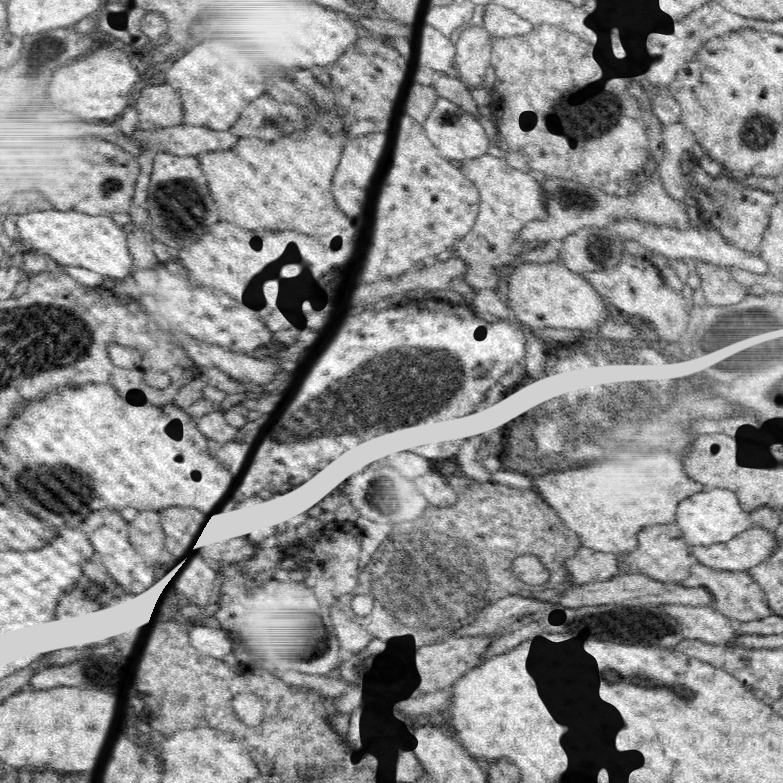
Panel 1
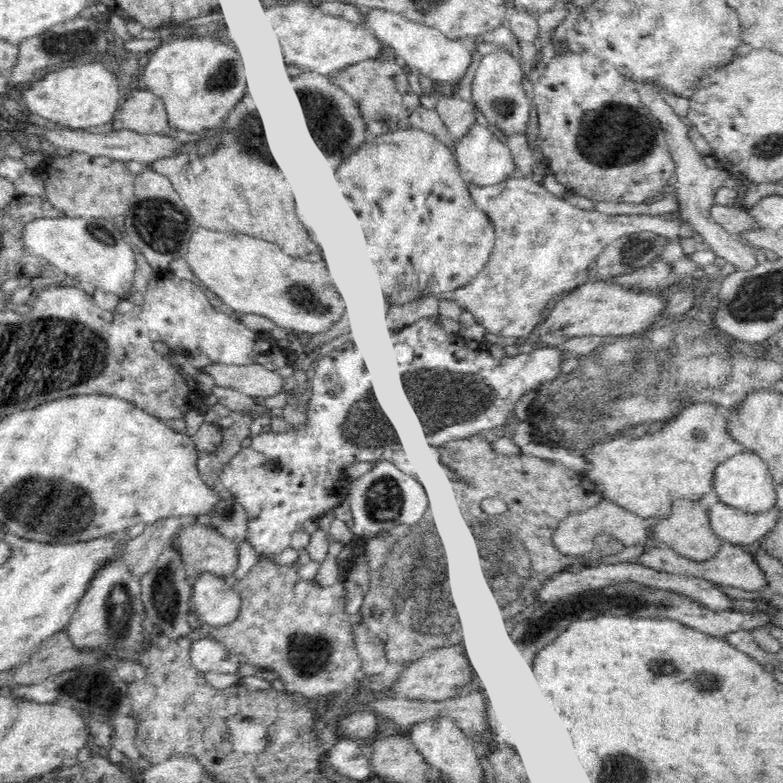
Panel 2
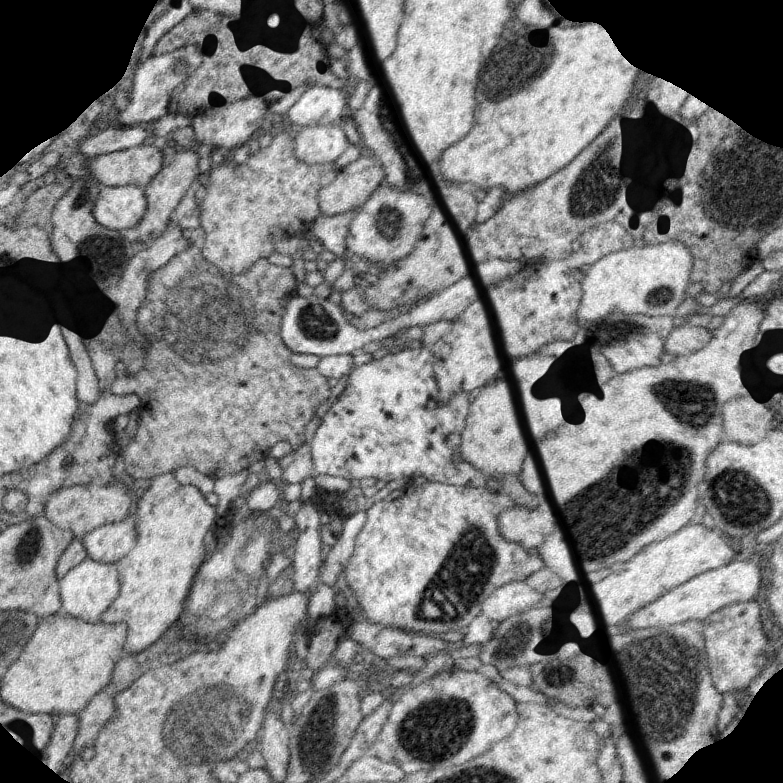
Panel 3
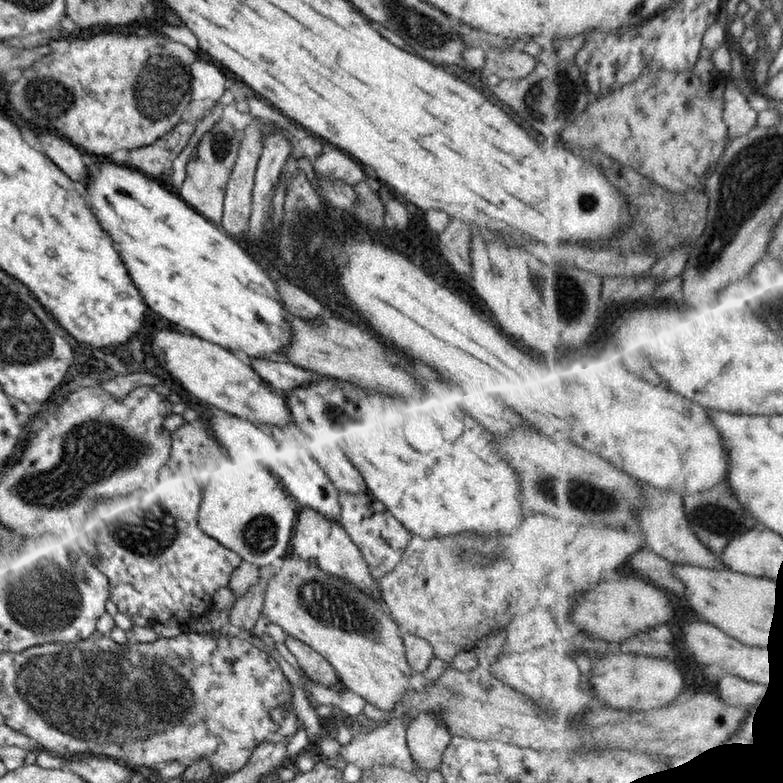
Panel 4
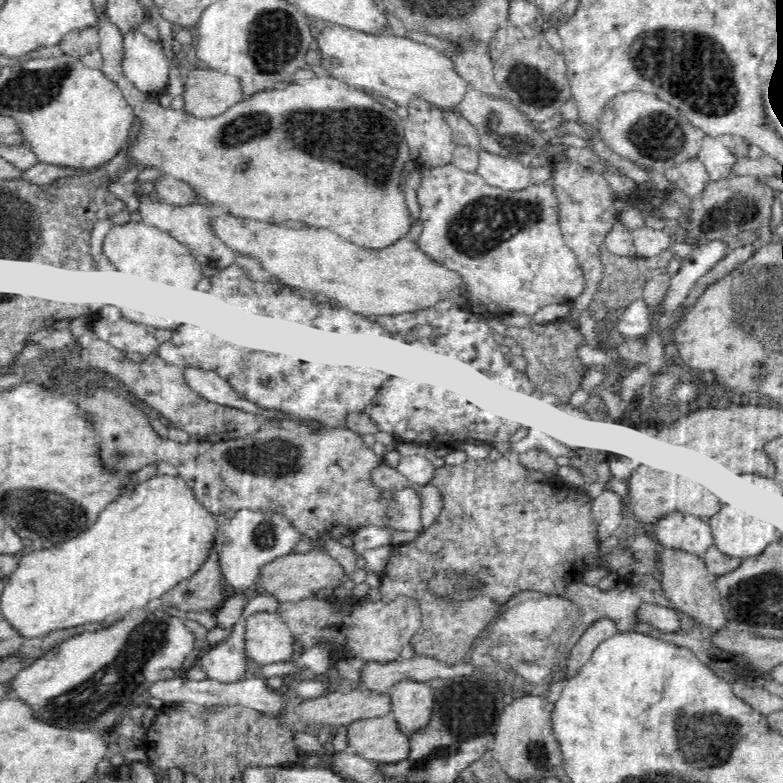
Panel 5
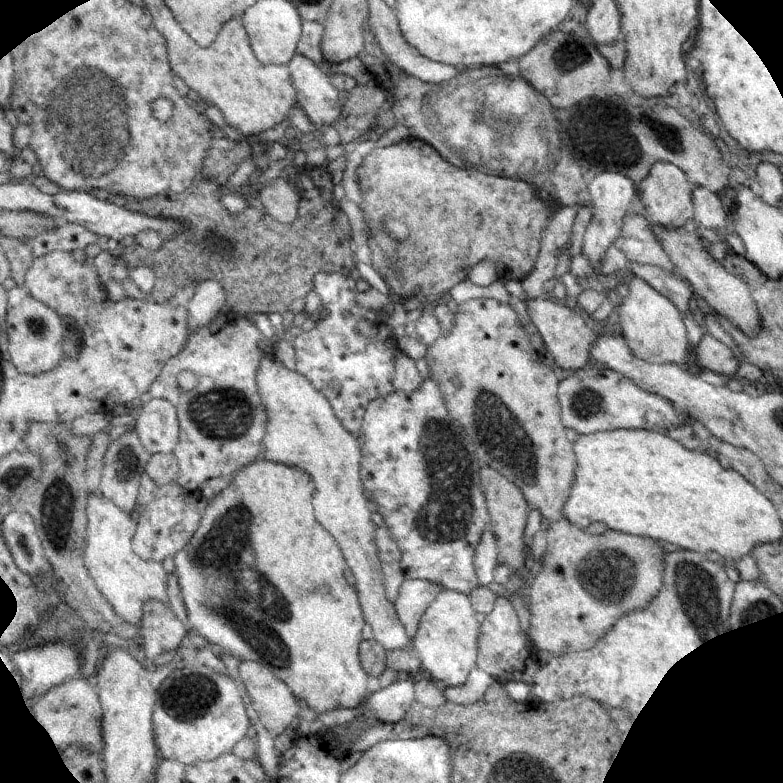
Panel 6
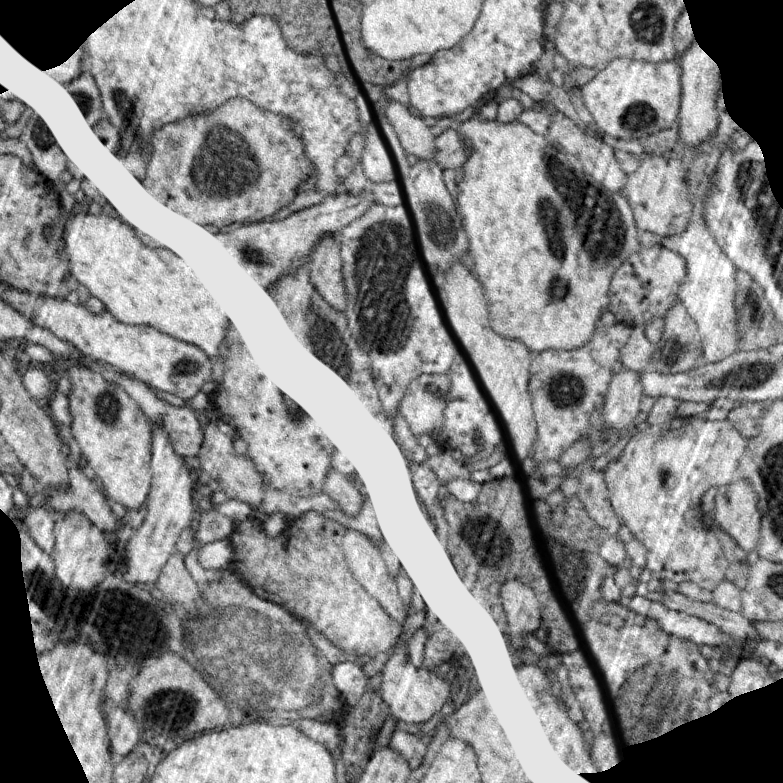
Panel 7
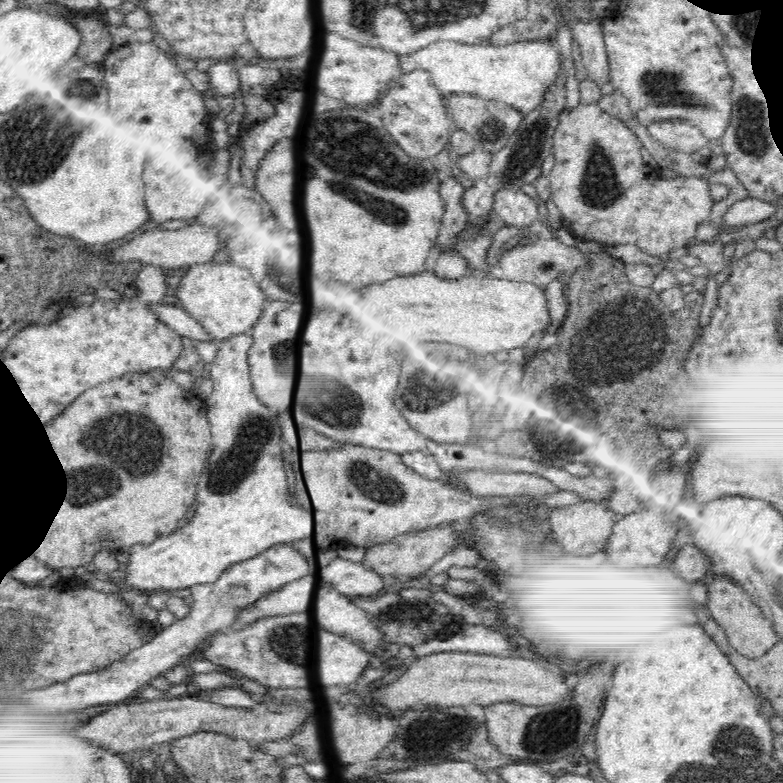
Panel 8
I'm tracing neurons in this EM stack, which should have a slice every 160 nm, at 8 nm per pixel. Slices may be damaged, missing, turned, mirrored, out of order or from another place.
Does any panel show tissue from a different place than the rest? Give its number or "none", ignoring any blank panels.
4

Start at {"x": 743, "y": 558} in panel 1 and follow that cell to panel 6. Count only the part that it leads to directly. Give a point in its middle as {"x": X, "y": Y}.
{"x": 317, "y": 94}

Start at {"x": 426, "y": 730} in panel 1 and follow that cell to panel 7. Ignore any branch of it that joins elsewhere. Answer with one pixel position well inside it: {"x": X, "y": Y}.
{"x": 169, "y": 509}

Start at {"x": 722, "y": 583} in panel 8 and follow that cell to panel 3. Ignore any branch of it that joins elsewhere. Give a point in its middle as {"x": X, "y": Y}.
{"x": 80, "y": 509}

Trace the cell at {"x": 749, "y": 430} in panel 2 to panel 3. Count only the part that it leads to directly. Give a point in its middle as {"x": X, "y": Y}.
{"x": 66, "y": 664}

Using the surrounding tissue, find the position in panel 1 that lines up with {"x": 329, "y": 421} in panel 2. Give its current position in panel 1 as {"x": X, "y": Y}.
{"x": 314, "y": 399}

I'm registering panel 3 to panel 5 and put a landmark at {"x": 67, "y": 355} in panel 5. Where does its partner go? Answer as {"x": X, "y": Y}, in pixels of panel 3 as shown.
{"x": 618, "y": 185}

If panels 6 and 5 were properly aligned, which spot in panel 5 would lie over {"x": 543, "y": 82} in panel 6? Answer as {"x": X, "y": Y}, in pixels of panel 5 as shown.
{"x": 540, "y": 707}

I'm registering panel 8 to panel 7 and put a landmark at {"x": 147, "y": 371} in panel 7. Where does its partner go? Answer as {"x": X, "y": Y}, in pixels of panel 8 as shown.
{"x": 267, "y": 587}

